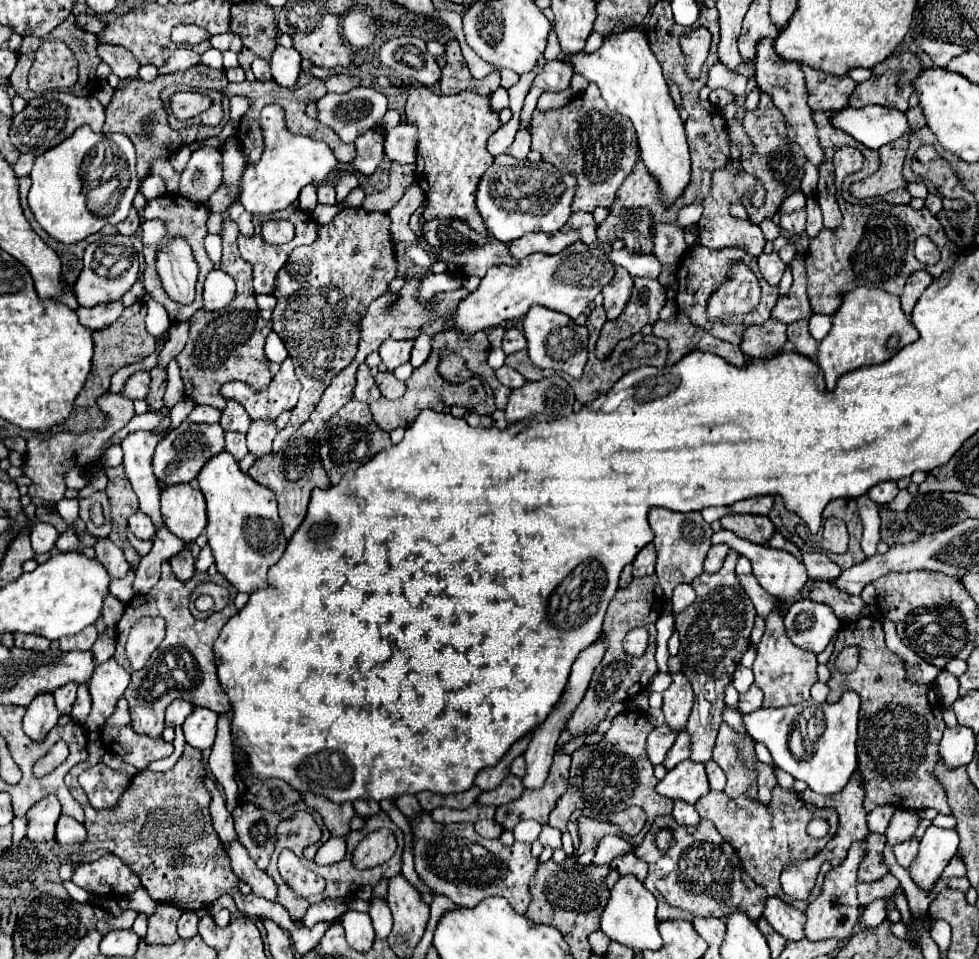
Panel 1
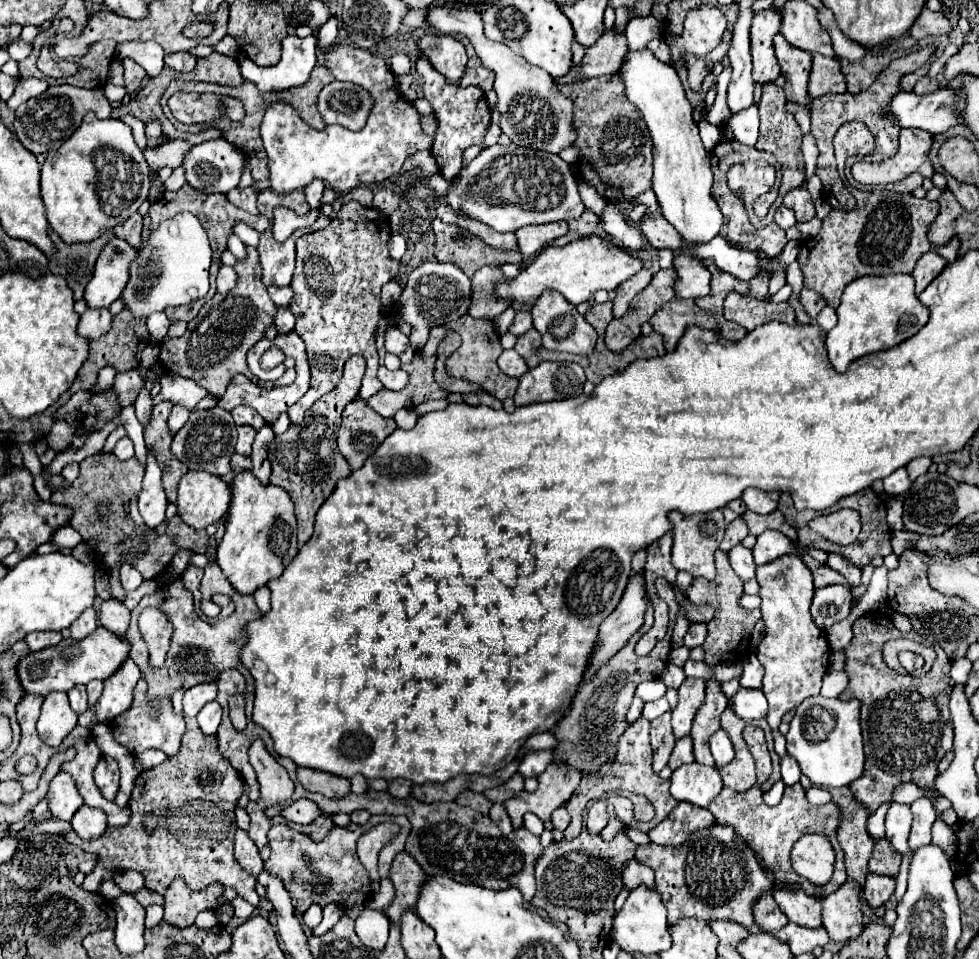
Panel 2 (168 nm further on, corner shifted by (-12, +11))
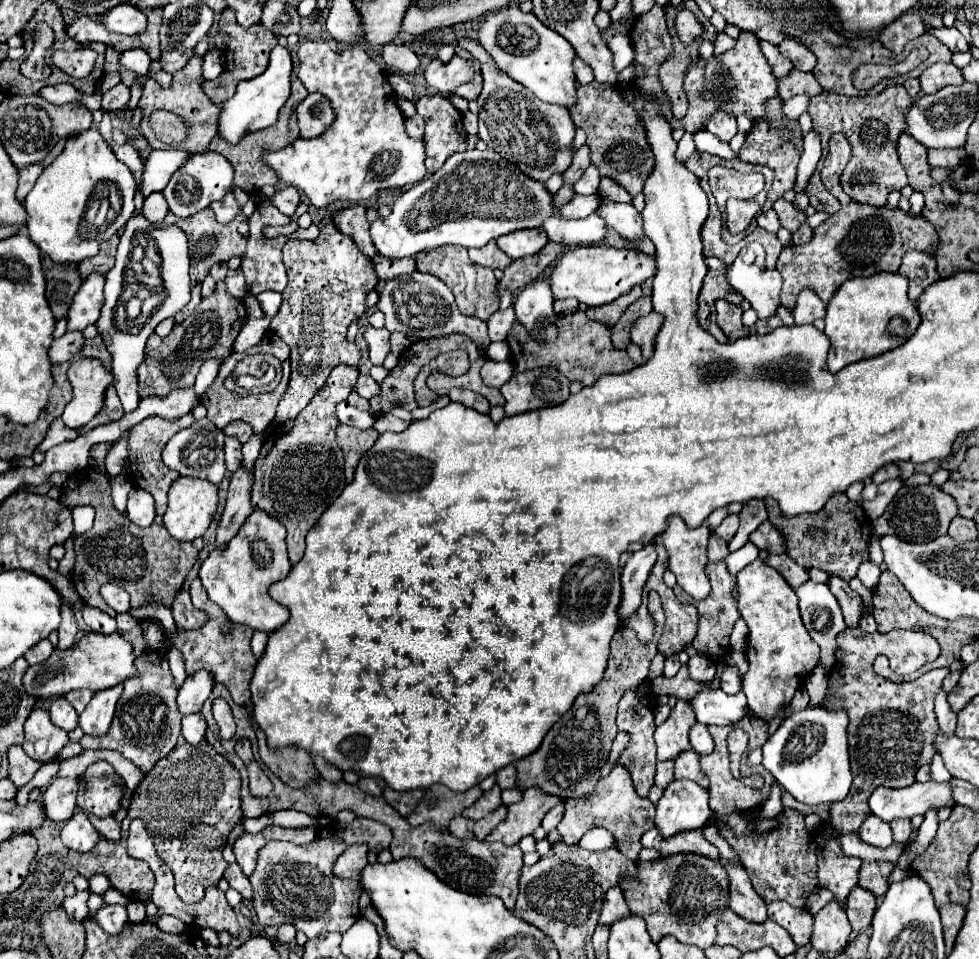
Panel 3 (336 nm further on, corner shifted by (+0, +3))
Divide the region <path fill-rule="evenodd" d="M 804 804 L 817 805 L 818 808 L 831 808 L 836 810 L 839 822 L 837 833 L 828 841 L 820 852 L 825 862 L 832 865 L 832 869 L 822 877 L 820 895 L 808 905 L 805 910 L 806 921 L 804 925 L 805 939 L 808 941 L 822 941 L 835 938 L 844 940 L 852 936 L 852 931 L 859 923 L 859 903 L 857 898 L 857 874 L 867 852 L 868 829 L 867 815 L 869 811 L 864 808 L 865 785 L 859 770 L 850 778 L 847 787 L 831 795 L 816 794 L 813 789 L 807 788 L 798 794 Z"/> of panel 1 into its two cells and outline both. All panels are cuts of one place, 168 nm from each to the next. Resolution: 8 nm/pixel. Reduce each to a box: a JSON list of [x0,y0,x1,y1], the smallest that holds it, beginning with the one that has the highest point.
[[798,770,871,866],[804,838,867,941]]

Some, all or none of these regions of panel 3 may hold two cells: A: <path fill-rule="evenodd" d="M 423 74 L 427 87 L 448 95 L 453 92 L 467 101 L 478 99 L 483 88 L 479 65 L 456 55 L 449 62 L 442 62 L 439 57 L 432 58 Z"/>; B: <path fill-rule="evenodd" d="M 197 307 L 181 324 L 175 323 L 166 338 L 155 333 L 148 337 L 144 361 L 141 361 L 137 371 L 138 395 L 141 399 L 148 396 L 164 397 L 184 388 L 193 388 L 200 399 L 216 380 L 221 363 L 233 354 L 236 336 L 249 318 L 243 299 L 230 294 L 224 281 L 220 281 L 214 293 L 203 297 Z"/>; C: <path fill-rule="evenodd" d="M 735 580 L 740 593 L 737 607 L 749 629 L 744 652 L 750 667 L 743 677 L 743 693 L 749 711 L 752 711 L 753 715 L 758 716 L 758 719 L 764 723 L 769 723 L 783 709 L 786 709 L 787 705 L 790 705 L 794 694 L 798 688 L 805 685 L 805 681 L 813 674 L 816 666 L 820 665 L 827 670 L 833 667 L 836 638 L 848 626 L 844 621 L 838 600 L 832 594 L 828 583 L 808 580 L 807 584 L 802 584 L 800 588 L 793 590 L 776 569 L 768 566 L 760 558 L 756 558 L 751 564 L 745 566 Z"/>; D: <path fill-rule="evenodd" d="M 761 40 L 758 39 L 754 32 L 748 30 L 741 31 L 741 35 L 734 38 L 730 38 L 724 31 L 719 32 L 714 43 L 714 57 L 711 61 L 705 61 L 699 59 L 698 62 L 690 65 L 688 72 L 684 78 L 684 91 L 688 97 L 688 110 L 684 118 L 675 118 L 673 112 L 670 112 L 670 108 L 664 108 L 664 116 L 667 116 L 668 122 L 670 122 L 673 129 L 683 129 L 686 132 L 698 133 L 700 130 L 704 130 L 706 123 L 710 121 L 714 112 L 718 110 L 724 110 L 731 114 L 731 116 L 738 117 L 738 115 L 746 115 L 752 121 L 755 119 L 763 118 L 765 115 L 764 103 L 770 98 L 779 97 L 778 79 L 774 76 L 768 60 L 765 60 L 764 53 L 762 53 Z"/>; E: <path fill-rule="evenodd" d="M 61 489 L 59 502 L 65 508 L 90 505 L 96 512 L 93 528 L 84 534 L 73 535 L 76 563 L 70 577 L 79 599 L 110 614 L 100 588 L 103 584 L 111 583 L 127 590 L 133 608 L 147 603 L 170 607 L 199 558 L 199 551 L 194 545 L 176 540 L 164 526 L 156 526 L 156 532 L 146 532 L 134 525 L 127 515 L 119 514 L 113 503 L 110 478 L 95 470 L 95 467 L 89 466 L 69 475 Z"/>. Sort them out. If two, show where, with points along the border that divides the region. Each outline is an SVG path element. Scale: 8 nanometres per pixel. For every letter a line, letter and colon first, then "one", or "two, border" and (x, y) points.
A: two, border (474, 62), (472, 65), (472, 77), (462, 83), (454, 92)
B: two, border (221, 362), (215, 357), (210, 357), (197, 371), (193, 387)
C: two, border (795, 590), (801, 622), (808, 635), (819, 648), (819, 664)
D: two, border (735, 40), (735, 44), (731, 48), (718, 55), (714, 55)
E: one

